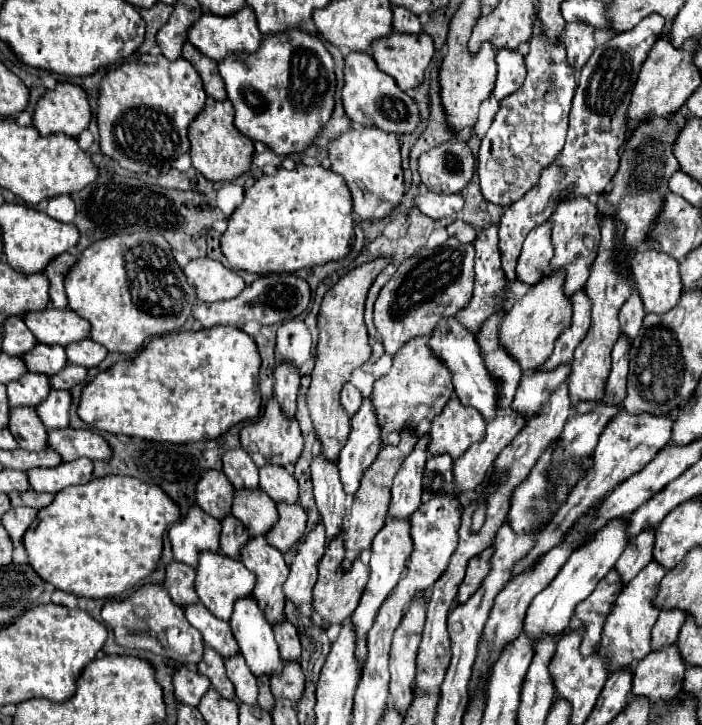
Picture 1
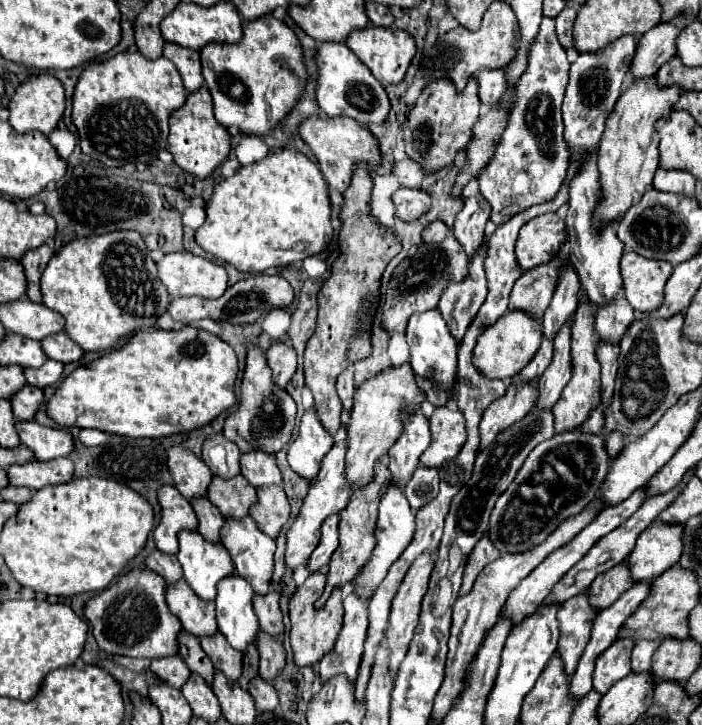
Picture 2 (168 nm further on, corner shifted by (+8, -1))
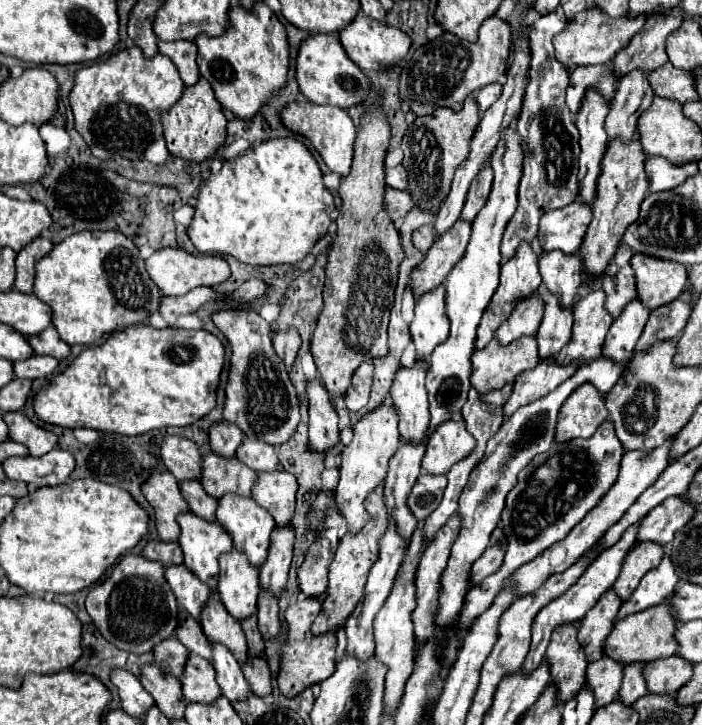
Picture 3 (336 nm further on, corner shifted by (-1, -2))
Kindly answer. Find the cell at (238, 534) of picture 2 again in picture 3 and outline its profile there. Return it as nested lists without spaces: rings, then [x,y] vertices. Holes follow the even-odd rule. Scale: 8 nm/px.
[[[230,493],[230,495],[224,495],[222,499],[218,499],[216,519],[232,535],[234,547],[244,551],[252,565],[262,565],[266,561],[268,549],[270,549],[270,535],[272,535],[272,529],[276,523],[274,523],[274,517],[264,507],[260,507],[252,497],[240,497],[240,495]]]

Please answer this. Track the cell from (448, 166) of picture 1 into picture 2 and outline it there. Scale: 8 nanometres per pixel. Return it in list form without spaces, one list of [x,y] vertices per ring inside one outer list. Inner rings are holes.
[[[403,158],[401,162],[395,162],[393,174],[405,188],[421,188],[421,182],[425,182],[425,178],[431,176],[425,174],[425,170],[421,170],[421,166],[417,166],[417,162],[413,162],[411,158]]]

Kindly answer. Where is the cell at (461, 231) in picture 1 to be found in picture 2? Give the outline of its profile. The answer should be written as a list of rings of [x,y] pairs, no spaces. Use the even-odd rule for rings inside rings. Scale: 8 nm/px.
[[[431,222],[425,230],[423,230],[423,240],[425,242],[441,242],[447,234],[449,234],[449,226],[445,222]]]

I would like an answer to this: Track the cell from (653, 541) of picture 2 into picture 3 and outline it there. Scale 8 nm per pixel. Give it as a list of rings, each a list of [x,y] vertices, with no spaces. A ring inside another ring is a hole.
[[[656,543],[634,545],[630,549],[630,555],[626,555],[626,563],[622,563],[622,575],[618,575],[618,583],[614,583],[614,587],[612,587],[616,591],[616,595],[622,601],[626,601],[638,587],[640,579],[660,563],[662,555],[664,555],[664,551]]]

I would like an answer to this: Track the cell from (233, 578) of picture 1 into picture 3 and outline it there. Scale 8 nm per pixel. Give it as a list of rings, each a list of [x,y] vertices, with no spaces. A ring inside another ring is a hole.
[[[192,511],[178,517],[178,543],[184,551],[184,565],[208,587],[218,585],[218,557],[232,549],[228,531],[218,521],[206,521]]]

